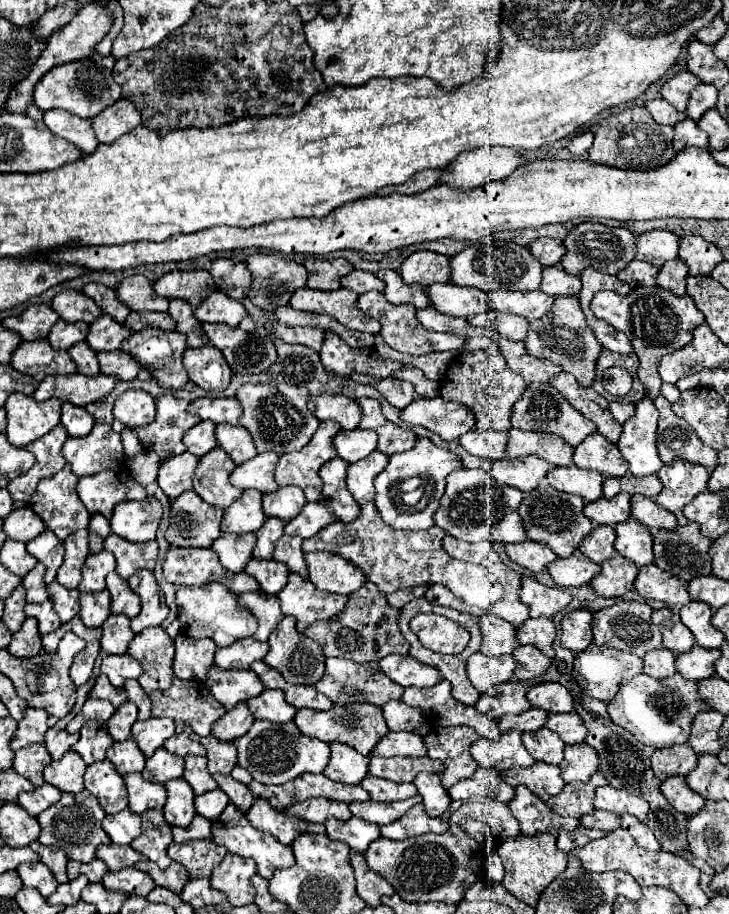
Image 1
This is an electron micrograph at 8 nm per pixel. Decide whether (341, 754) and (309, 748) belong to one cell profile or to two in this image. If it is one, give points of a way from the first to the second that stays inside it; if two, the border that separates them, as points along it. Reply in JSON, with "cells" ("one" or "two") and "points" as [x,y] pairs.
{"cells":"two","points":[[323,774],[324,769],[328,766],[329,760],[331,759],[331,751],[329,744]]}

